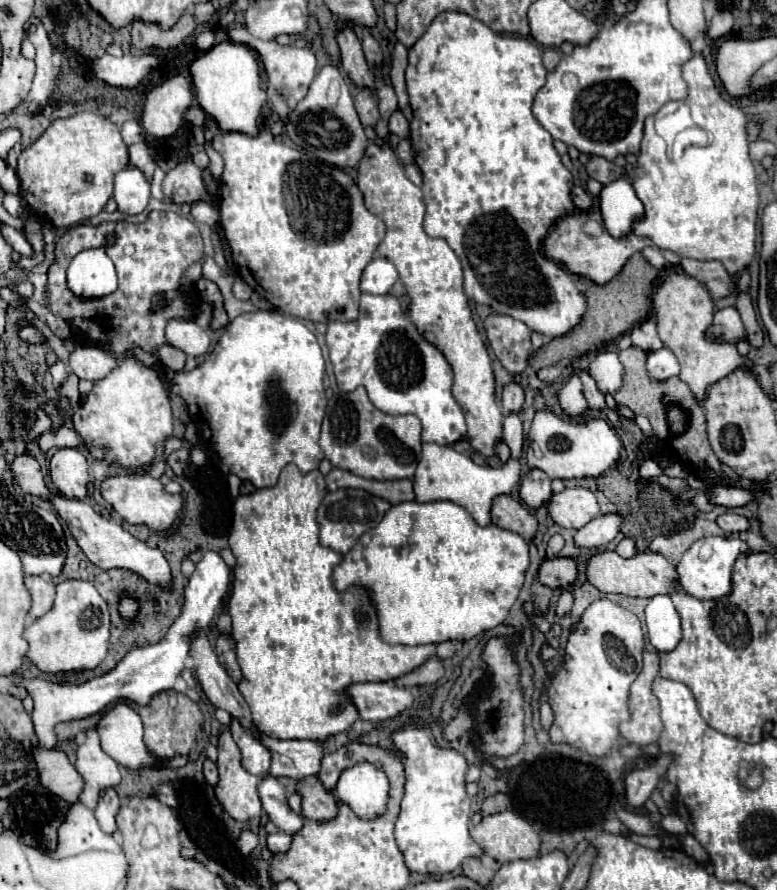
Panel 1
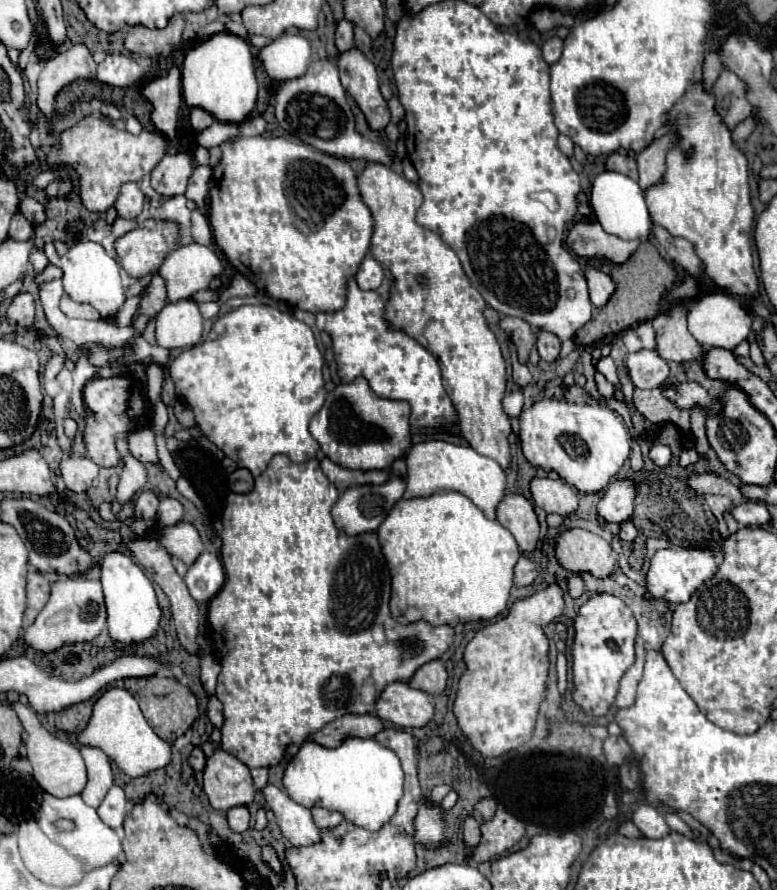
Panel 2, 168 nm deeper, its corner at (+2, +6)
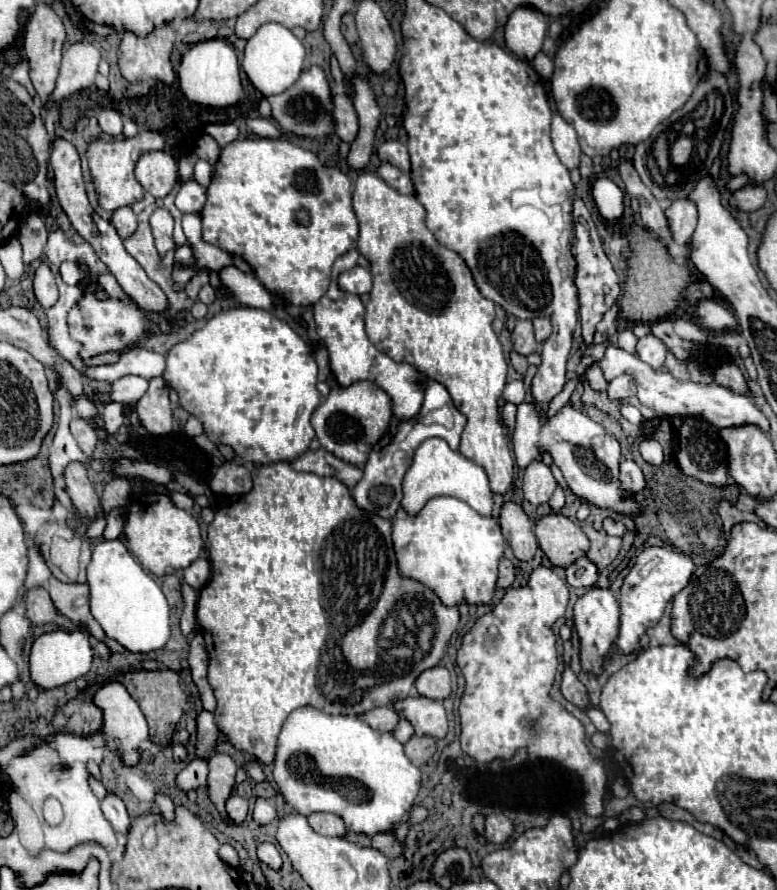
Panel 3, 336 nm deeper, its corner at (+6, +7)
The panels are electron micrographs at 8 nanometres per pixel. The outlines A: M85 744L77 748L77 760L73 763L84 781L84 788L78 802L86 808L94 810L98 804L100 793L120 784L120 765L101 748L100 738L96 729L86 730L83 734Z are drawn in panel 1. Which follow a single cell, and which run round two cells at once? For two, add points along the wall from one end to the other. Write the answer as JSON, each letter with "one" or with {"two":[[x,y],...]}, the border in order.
{"A":"one"}

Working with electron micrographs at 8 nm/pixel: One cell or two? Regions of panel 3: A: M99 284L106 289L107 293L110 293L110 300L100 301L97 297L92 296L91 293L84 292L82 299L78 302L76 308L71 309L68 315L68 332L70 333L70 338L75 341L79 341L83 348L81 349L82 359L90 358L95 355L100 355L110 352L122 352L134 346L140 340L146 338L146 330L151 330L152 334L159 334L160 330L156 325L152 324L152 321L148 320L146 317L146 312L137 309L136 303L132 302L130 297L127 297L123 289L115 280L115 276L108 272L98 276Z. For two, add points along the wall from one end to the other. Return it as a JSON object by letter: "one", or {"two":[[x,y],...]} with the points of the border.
{"A":"one"}

